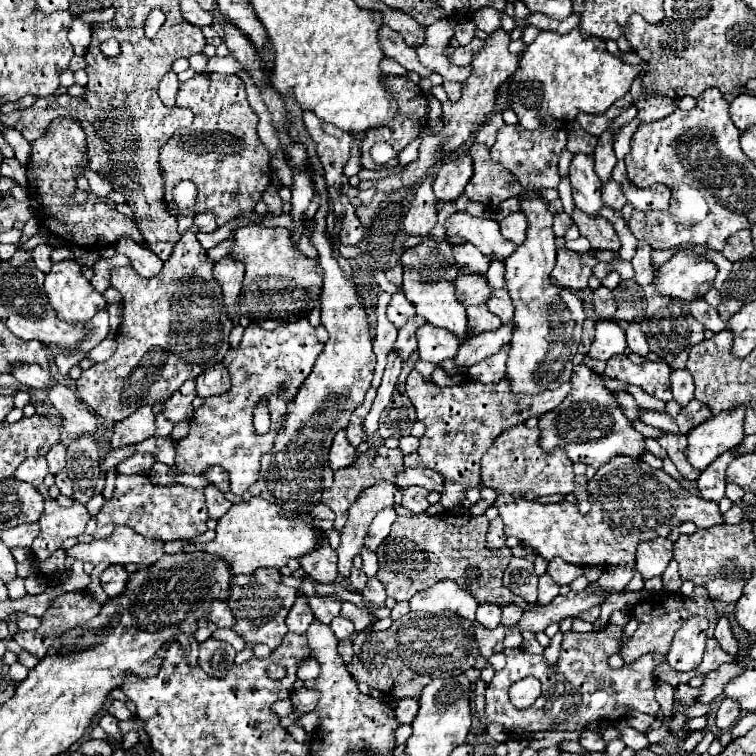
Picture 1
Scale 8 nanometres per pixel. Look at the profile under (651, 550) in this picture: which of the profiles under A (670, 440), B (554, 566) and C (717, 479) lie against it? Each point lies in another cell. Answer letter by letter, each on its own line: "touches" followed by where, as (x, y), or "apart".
A: apart
B: apart
C: apart

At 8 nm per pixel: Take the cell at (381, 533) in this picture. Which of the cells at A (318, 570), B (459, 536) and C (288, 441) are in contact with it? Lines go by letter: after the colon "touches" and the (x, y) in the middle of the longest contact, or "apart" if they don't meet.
A: apart
B: touches (387, 535)
C: apart

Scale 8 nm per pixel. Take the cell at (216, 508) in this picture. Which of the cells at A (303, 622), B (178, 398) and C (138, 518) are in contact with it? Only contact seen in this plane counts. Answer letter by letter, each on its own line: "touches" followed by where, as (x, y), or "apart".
A: apart
B: apart
C: touches (204, 503)

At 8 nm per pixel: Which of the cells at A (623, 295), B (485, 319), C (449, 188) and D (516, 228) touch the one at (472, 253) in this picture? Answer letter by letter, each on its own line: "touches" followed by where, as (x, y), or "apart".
A: apart
B: apart
C: apart
D: apart

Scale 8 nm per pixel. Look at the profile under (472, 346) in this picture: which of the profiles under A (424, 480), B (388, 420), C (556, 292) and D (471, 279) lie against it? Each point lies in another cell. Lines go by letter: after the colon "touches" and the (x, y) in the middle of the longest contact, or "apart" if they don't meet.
A: apart
B: apart
C: touches (511, 332)
D: apart

